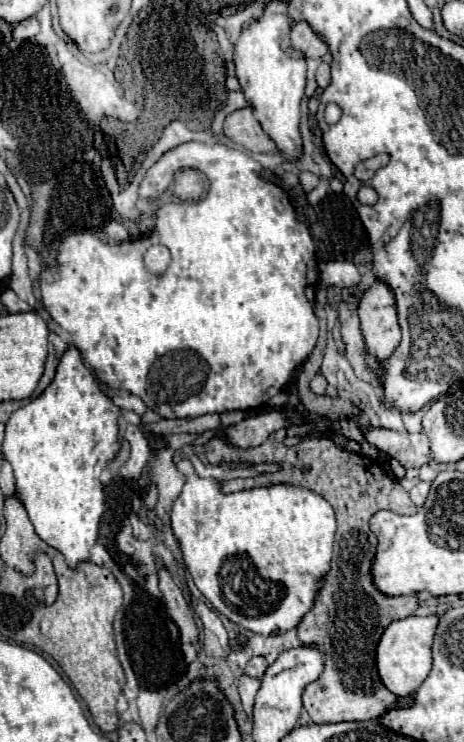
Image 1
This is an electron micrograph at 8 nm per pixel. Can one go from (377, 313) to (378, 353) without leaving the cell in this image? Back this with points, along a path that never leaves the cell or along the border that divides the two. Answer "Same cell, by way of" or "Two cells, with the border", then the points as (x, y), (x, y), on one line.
Same cell, by way of (380, 338)

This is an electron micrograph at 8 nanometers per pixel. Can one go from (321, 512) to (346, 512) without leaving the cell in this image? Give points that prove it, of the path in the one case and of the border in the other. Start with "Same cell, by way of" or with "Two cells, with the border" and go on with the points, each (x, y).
Two cells, with the border (276, 483), (287, 482), (291, 485), (306, 486), (306, 488), (315, 490), (315, 493), (324, 497), (333, 506), (337, 530), (331, 567)

